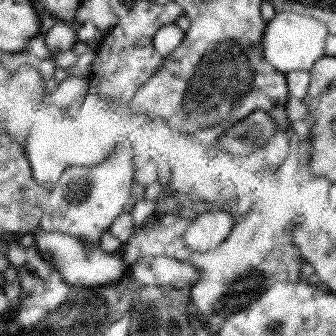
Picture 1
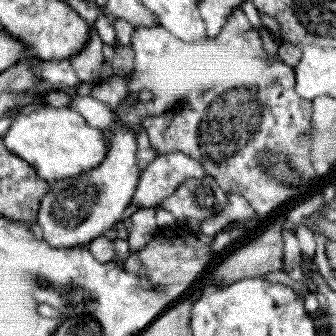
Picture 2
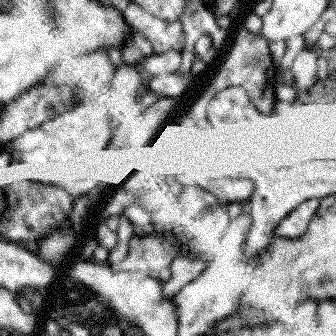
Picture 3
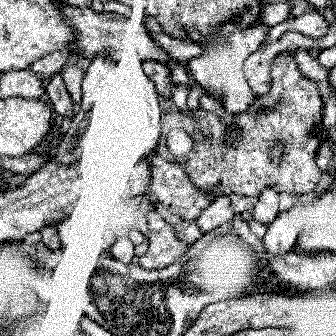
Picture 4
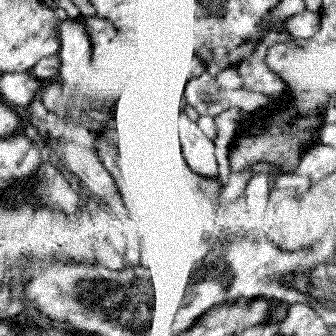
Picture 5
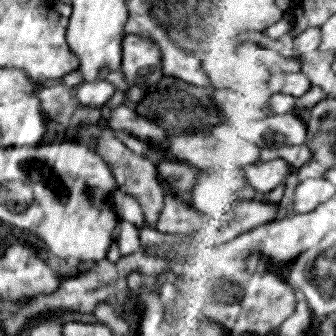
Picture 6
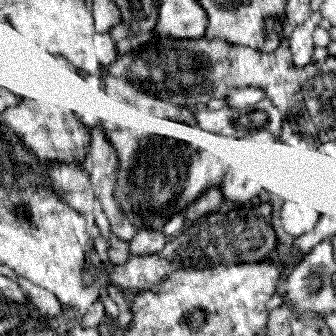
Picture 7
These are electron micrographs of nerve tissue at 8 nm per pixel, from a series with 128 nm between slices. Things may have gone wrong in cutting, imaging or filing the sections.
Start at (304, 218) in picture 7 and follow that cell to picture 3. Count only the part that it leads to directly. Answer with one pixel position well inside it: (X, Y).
(217, 294)

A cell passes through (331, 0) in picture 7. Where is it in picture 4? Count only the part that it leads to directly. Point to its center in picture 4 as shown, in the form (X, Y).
(329, 58)

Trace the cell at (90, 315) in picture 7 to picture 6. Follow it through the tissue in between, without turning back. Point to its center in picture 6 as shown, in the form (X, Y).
(93, 335)

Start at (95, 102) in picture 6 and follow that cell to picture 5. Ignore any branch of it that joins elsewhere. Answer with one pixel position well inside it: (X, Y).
(18, 89)

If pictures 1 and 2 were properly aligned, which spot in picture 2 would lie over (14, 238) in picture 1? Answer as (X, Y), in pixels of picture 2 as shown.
(16, 230)

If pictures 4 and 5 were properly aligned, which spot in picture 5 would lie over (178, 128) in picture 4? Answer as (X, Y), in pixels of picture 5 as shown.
(102, 127)

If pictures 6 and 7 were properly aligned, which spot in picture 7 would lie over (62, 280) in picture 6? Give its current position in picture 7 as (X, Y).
(37, 313)

